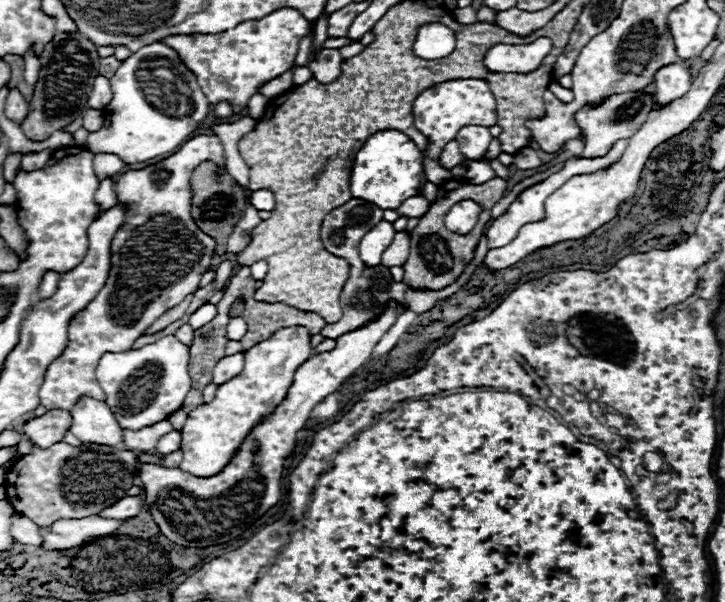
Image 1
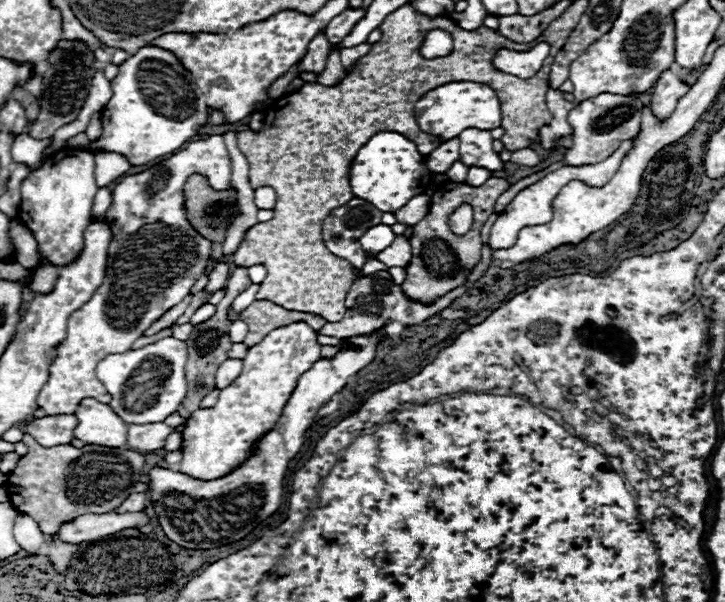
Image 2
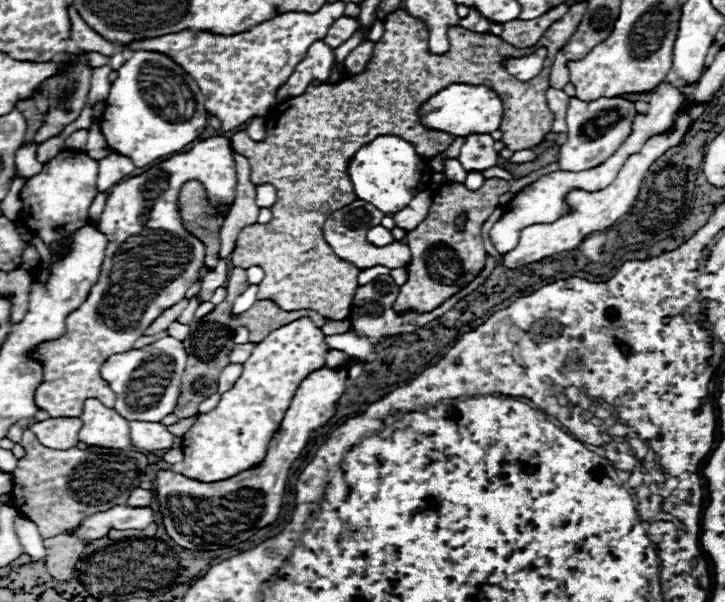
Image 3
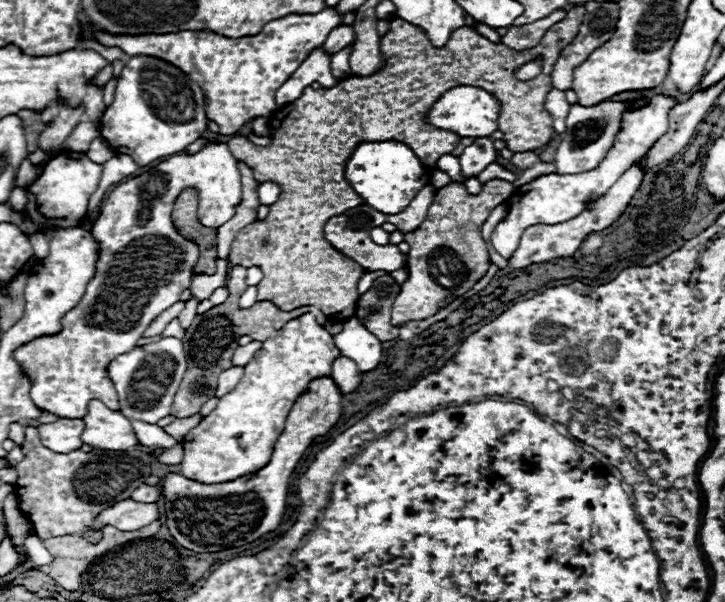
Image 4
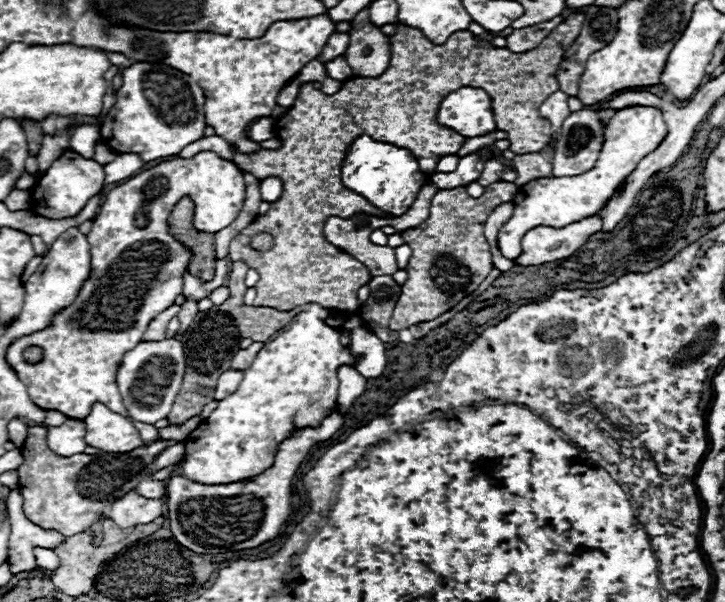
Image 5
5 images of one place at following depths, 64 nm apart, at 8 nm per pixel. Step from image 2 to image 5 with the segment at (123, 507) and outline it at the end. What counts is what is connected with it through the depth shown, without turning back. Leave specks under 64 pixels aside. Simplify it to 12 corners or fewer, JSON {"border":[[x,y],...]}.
{"border":[[146,478],[136,492],[150,500],[166,494],[166,482]]}

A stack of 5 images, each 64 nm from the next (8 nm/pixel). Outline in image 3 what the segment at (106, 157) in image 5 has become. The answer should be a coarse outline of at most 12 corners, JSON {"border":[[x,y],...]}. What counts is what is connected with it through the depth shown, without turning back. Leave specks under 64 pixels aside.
{"border":[[98,120],[88,128],[86,152],[100,160],[110,154]]}

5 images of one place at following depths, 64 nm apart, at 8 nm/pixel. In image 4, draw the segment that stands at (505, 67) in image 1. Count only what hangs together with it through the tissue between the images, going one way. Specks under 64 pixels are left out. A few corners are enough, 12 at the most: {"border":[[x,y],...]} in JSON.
{"border":[[540,56],[522,64],[514,74],[520,80],[530,80],[542,70]]}

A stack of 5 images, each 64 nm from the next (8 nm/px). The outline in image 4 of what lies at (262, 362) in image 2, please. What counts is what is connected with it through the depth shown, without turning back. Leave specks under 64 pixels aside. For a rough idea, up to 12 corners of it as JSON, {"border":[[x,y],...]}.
{"border":[[312,314],[276,330],[184,436],[180,474],[266,466],[340,350]]}

